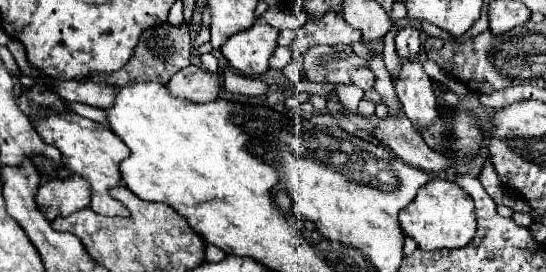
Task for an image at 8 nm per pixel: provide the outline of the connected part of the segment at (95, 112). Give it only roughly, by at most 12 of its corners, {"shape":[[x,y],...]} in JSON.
{"shape":[[67,102],[67,108],[85,116],[89,120],[101,122],[103,120],[103,112],[99,108],[79,104],[79,102]]}

